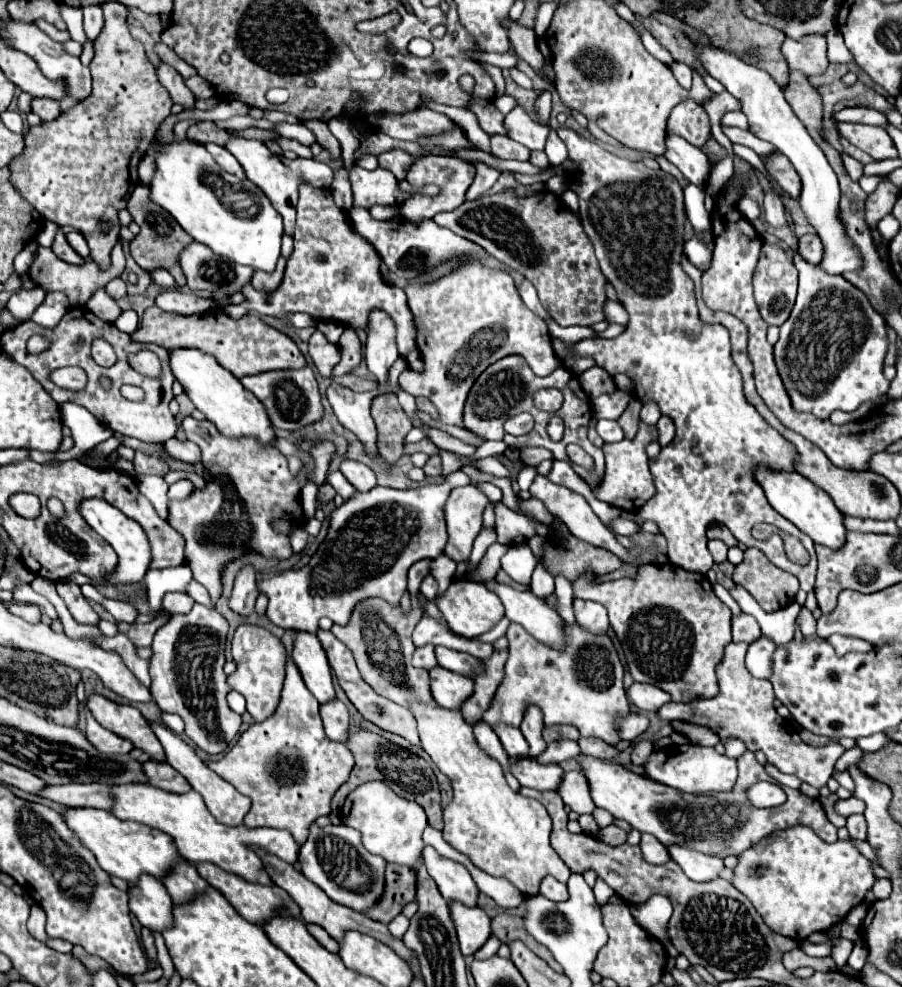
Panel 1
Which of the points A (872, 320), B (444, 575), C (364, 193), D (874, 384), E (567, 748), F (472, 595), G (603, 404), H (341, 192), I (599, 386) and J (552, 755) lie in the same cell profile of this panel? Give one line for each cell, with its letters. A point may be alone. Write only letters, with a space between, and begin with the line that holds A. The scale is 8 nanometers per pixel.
A D
B
C
E J
F
G
H
I

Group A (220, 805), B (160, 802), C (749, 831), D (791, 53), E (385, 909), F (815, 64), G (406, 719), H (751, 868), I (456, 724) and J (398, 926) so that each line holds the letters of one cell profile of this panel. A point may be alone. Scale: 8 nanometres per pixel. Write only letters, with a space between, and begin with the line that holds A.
A
B
C
D F
E
G
H
I
J

